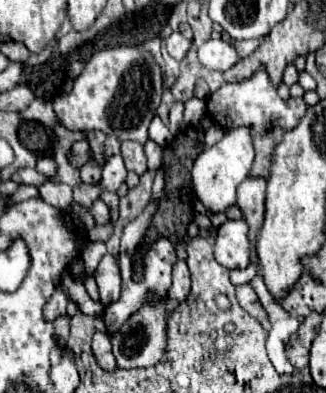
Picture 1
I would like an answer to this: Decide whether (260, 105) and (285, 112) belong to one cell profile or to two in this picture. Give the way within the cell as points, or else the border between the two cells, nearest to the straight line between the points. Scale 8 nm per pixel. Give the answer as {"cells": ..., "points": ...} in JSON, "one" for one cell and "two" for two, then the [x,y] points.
{"cells":"one","points":[[273,106]]}

